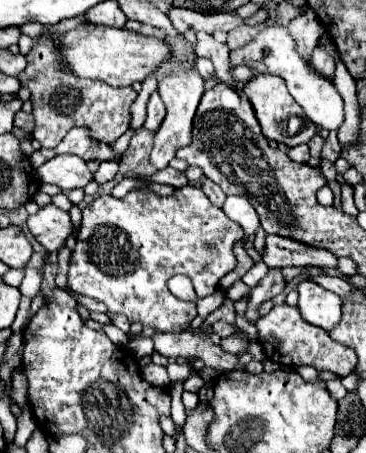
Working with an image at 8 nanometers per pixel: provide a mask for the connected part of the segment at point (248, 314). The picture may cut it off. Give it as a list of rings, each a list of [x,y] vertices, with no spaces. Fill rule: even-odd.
[[[269,268],[267,276],[259,280],[259,284],[251,290],[251,298],[249,298],[249,306],[245,310],[245,318],[255,324],[259,318],[259,306],[275,296],[279,296],[285,288],[285,278],[281,274],[281,270],[277,268]]]

